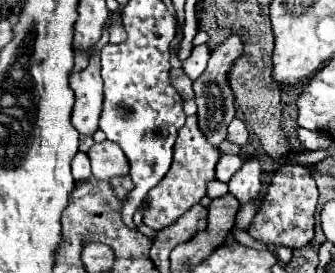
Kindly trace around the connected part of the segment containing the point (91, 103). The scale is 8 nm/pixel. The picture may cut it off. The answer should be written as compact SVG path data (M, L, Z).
M95 54L85 70L71 74L71 88L75 92L71 124L85 136L91 136L99 128L99 116L103 110L103 82L99 70L99 56Z

